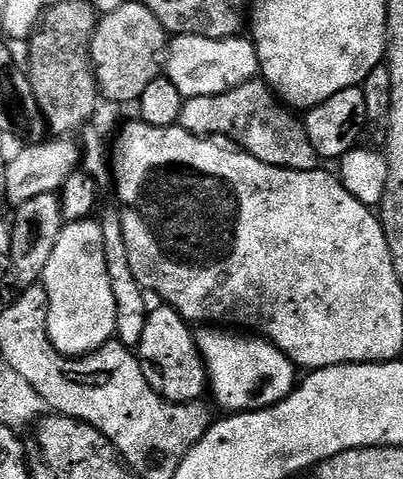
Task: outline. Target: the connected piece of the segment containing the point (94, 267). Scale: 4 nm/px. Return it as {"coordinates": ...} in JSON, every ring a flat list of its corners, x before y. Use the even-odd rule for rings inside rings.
{"coordinates":[[94,218,60,226,41,286,49,297,49,337,63,355,89,355,116,338,117,301,113,301,113,289,109,285,105,237]]}

